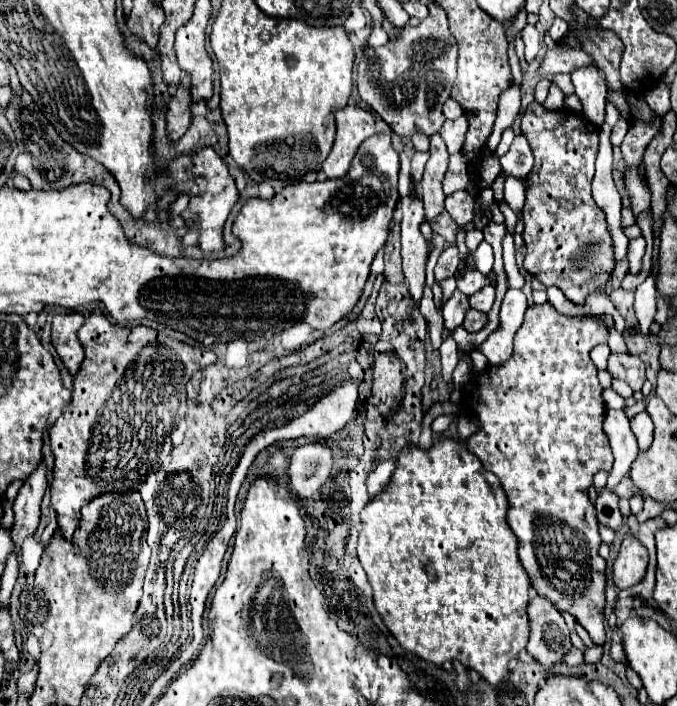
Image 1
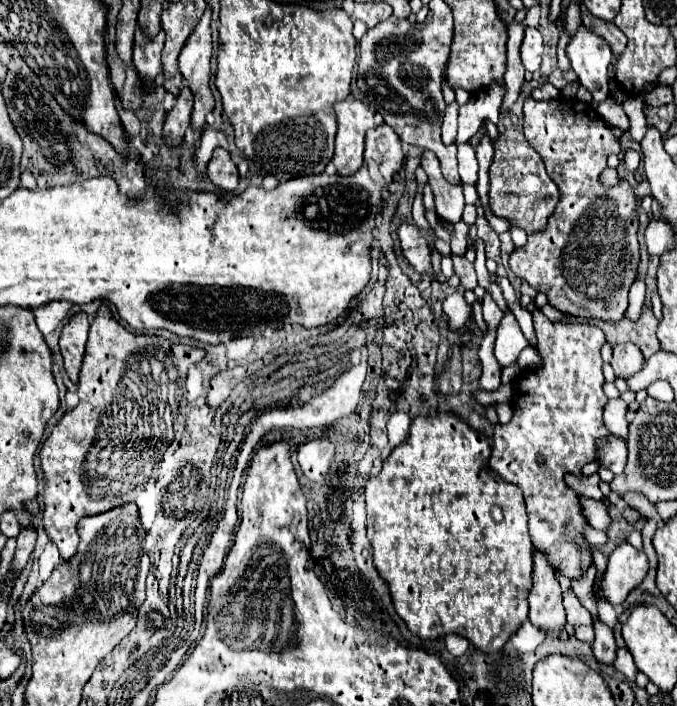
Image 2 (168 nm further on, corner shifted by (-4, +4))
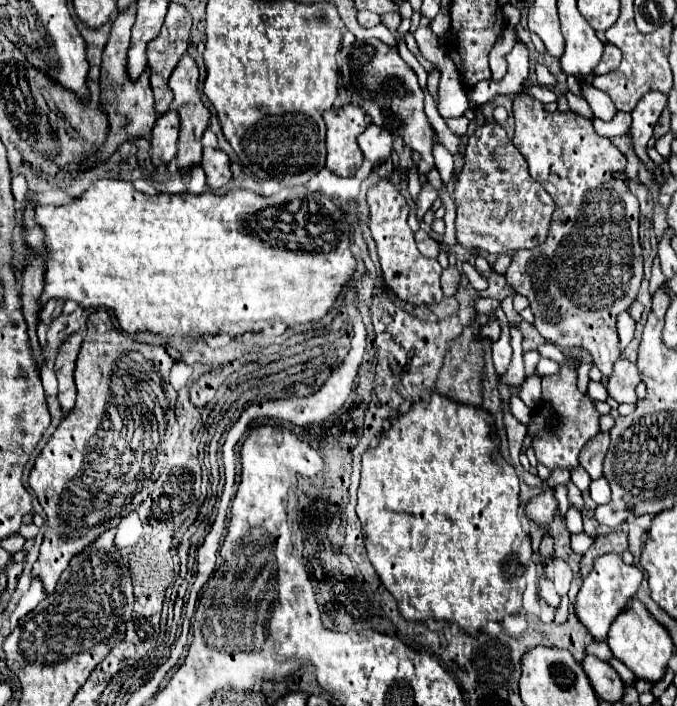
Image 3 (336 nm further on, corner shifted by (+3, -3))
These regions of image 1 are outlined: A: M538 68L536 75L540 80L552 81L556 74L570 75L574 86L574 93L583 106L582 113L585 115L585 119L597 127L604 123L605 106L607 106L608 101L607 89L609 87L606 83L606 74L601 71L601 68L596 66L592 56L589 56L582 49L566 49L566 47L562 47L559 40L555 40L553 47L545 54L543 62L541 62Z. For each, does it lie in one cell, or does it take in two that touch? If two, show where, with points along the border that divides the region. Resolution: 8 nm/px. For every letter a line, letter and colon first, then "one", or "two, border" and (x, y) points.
A: two, border (569, 74), (578, 67), (591, 66), (605, 82)

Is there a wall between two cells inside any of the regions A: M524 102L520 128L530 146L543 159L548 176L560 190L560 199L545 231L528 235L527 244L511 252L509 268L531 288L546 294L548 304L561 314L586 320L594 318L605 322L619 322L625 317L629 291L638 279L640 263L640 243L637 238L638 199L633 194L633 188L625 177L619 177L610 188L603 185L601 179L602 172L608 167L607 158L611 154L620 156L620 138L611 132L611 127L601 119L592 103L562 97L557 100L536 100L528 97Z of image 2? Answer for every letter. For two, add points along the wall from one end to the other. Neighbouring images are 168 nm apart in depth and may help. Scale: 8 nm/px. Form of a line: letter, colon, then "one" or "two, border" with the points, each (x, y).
A: one

